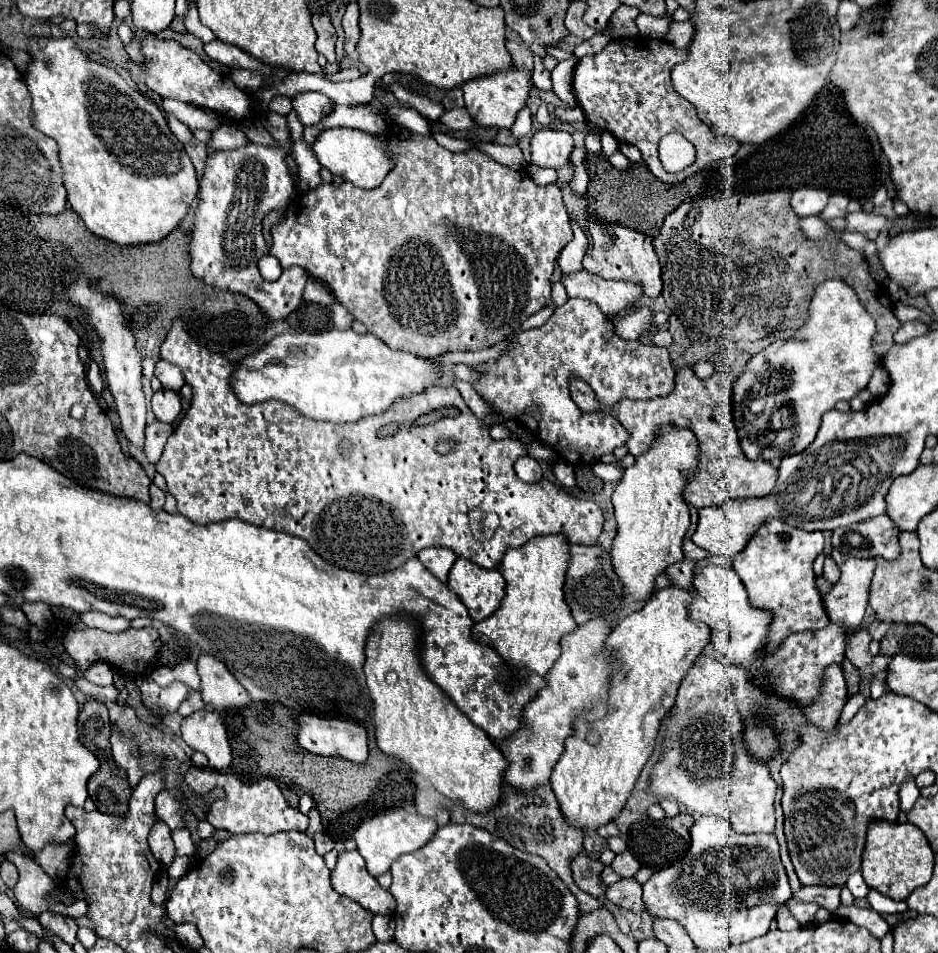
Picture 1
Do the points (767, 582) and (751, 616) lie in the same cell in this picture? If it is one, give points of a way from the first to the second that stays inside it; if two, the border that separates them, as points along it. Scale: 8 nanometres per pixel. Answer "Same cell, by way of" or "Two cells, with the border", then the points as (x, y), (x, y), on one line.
Two cells, with the border (733, 567), (747, 590), (752, 606), (772, 611), (772, 623), (768, 634), (767, 649)

